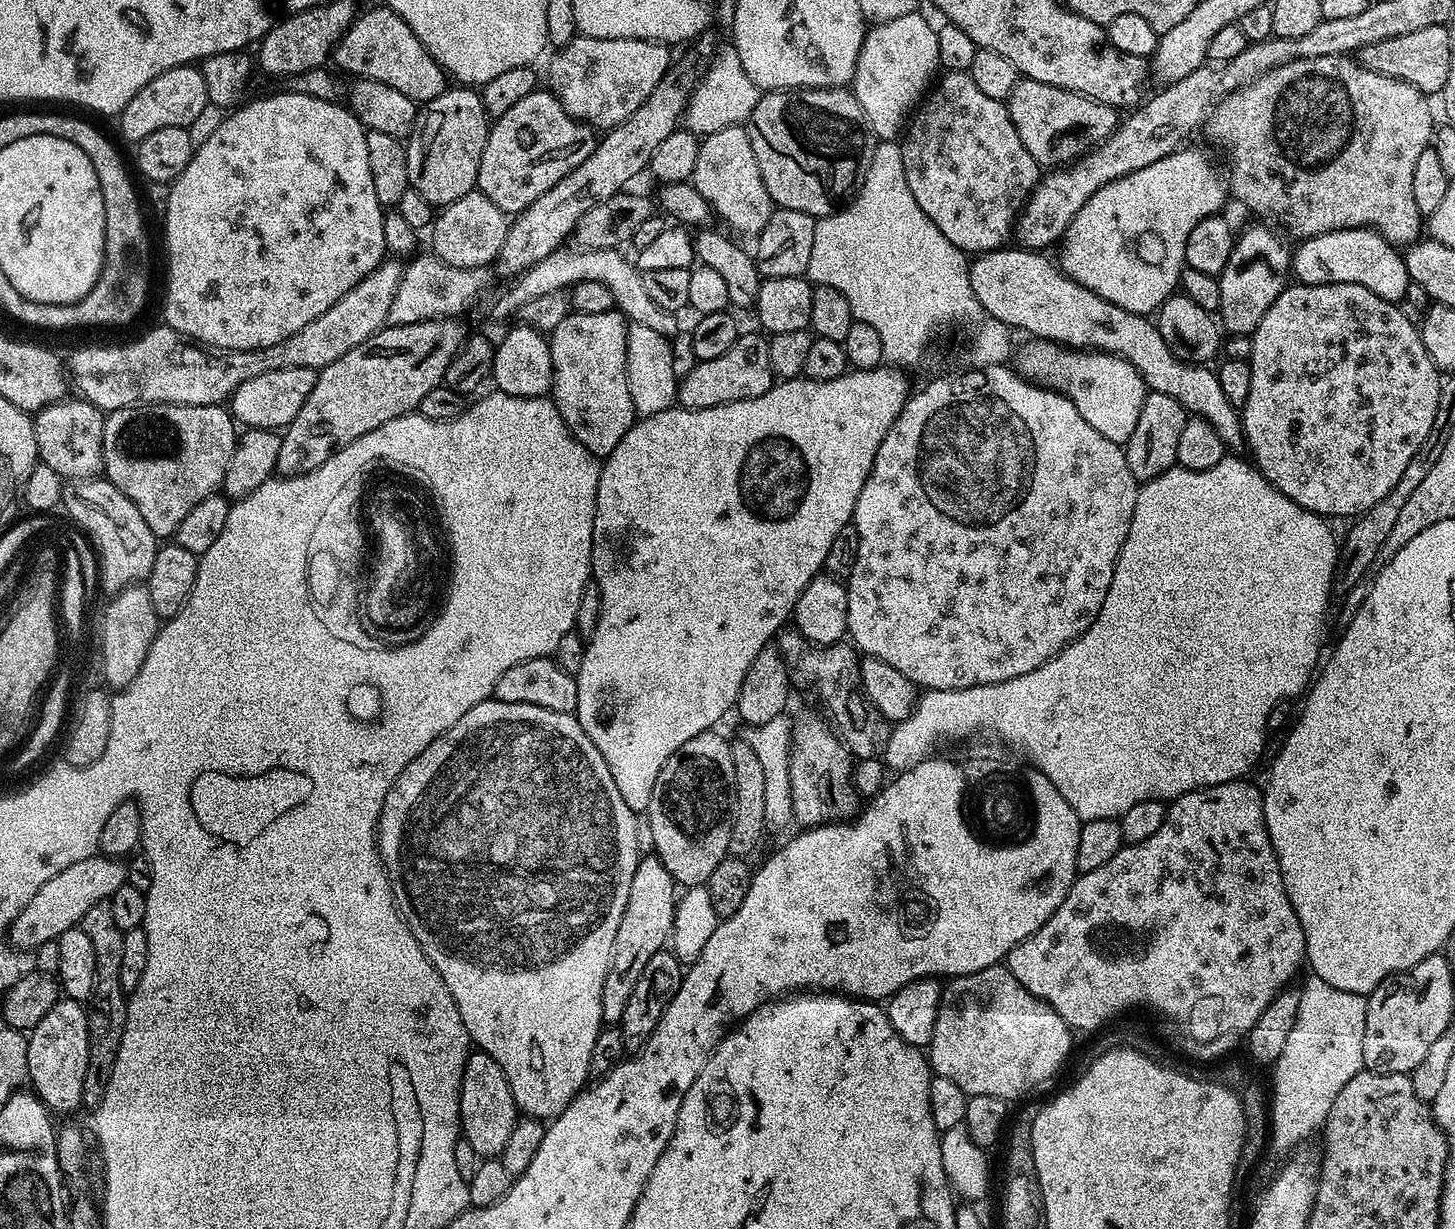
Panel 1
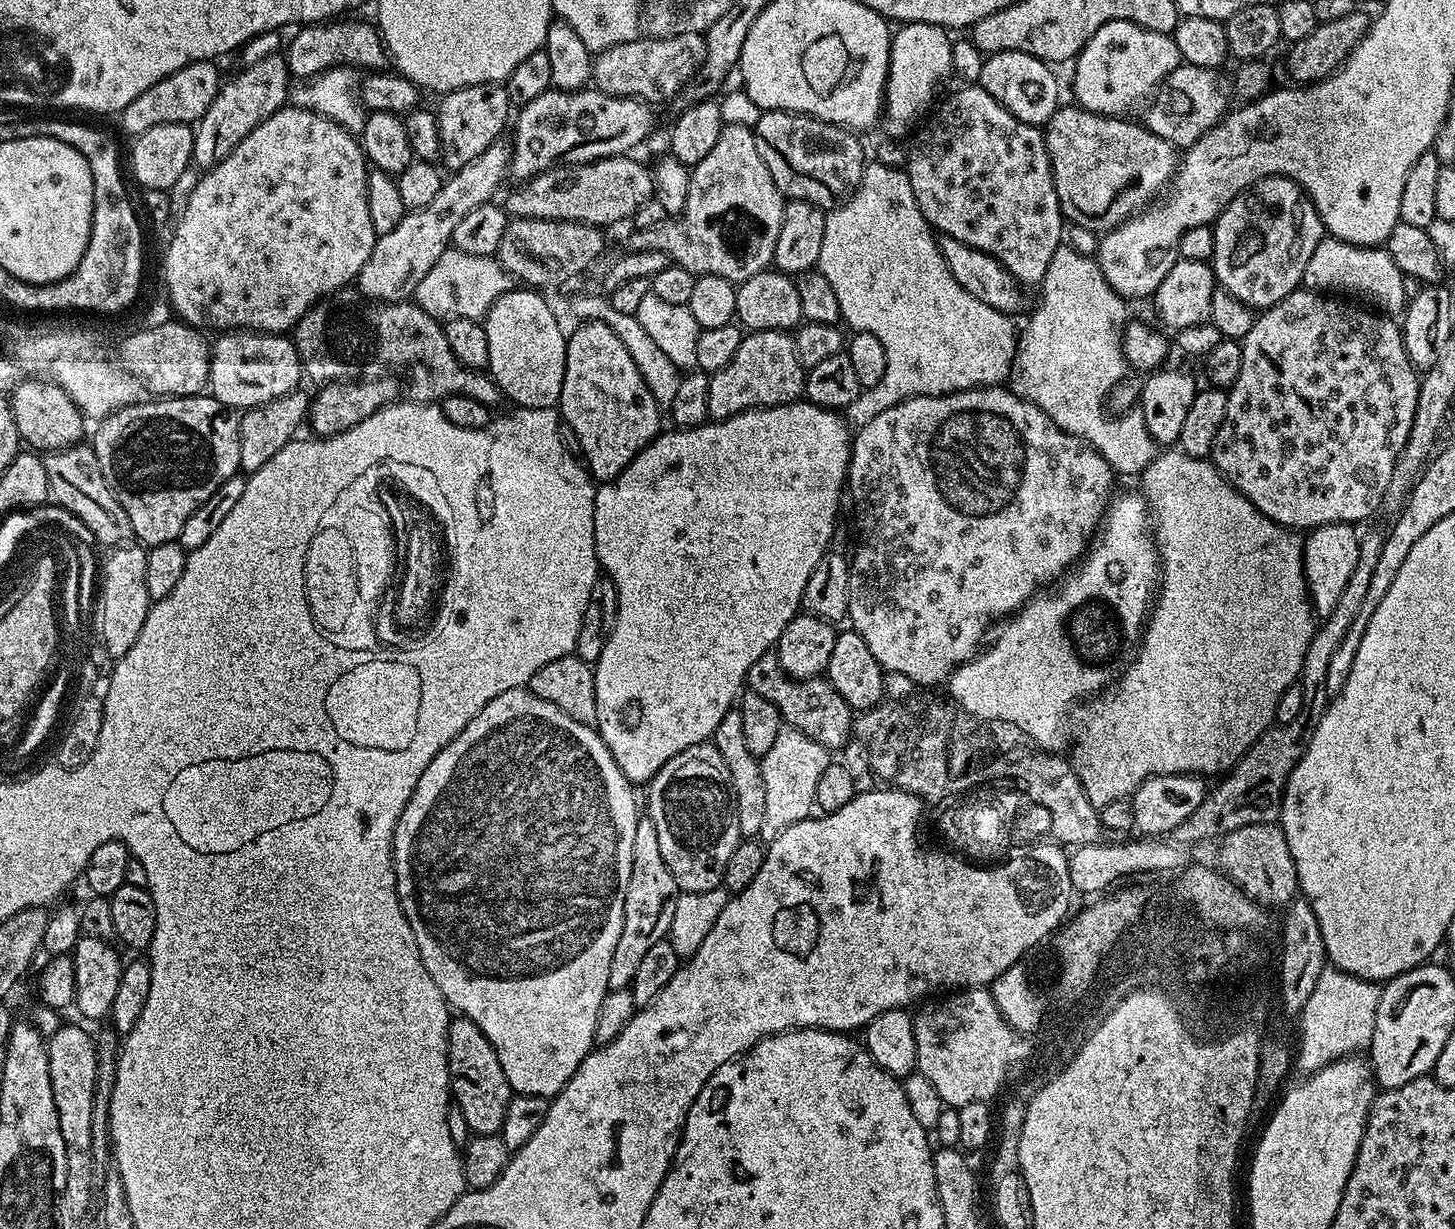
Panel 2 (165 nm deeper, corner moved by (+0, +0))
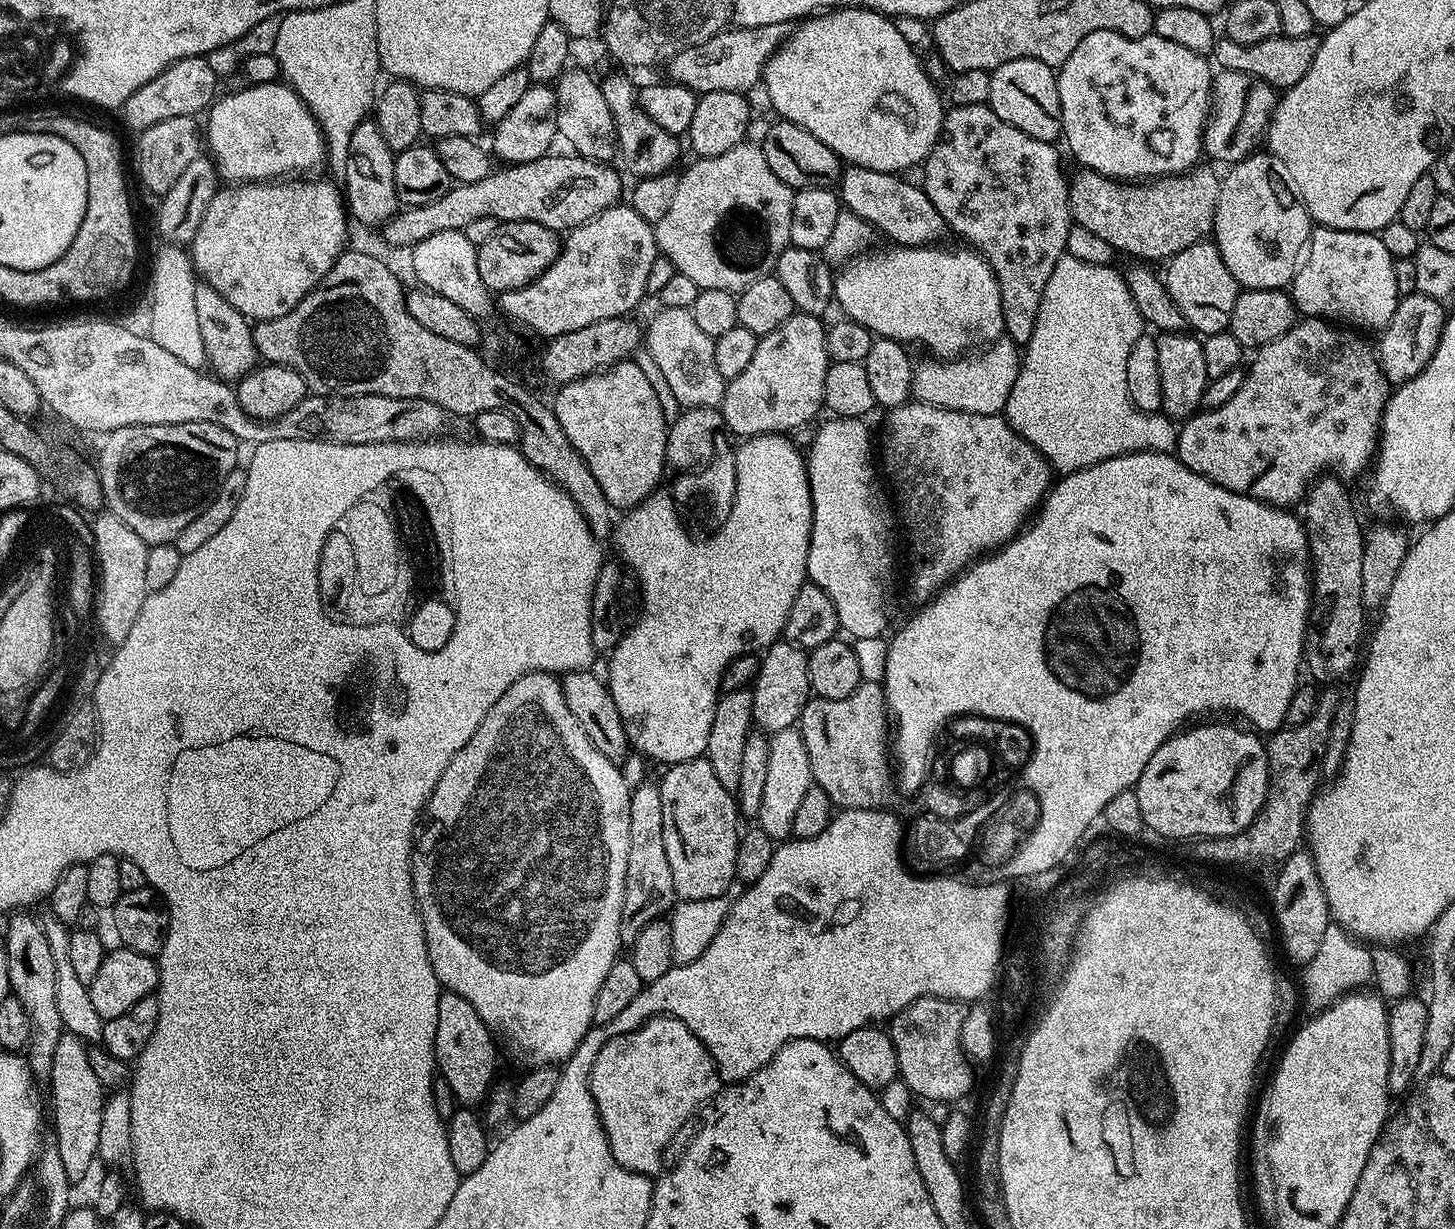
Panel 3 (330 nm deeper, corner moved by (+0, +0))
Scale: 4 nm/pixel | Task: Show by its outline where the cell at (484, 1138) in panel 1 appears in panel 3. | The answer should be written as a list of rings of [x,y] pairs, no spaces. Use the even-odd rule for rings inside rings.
[[[447,990],[441,991],[434,1046],[439,1079],[450,1082],[450,1090],[454,1090],[461,1105],[479,1105],[494,1087],[492,1079],[496,1076],[498,1045],[492,1039],[492,1031],[482,1022],[482,1018],[478,1018],[478,1010],[474,1010],[466,998]]]

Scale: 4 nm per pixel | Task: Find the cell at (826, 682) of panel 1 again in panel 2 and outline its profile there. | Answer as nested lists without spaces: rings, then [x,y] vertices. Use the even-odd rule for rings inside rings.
[[[775,651],[762,654],[754,666],[750,666],[748,679],[746,681],[747,691],[754,694],[762,694],[774,706],[778,706],[778,714],[781,721],[787,727],[802,730],[806,738],[814,738],[823,748],[835,750],[840,748],[854,736],[854,709],[834,690],[834,686],[827,678],[814,680],[795,680],[790,678],[780,668],[780,663]]]

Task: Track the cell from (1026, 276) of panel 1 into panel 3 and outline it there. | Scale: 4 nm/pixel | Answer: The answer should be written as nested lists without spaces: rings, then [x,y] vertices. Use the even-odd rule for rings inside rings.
[[[845,167],[838,181],[838,195],[841,205],[853,212],[867,224],[889,236],[891,243],[906,248],[927,248],[941,243],[950,229],[938,214],[934,202],[924,193],[919,183],[911,184],[903,175],[894,172],[879,172],[869,168]]]

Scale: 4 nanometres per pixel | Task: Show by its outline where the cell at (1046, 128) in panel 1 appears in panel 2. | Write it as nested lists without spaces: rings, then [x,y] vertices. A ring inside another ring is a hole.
[[[1079,106],[1071,107],[1057,108],[1042,128],[1052,167],[1054,190],[1058,194],[1060,212],[1069,225],[1077,224],[1088,232],[1103,234],[1125,224],[1137,212],[1143,212],[1171,185],[1178,167],[1178,150],[1166,142],[1166,138],[1158,138],[1158,134],[1145,128],[1143,123],[1131,124],[1128,118],[1099,116]]]

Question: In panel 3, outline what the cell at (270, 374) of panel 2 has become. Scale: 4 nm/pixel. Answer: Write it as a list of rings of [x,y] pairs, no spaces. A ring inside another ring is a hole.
[[[203,282],[197,283],[194,290],[194,306],[198,306],[198,331],[202,334],[202,346],[208,355],[210,368],[212,364],[211,371],[225,382],[239,382],[258,364],[252,324],[242,313],[234,310],[234,306],[214,290],[214,286]]]

